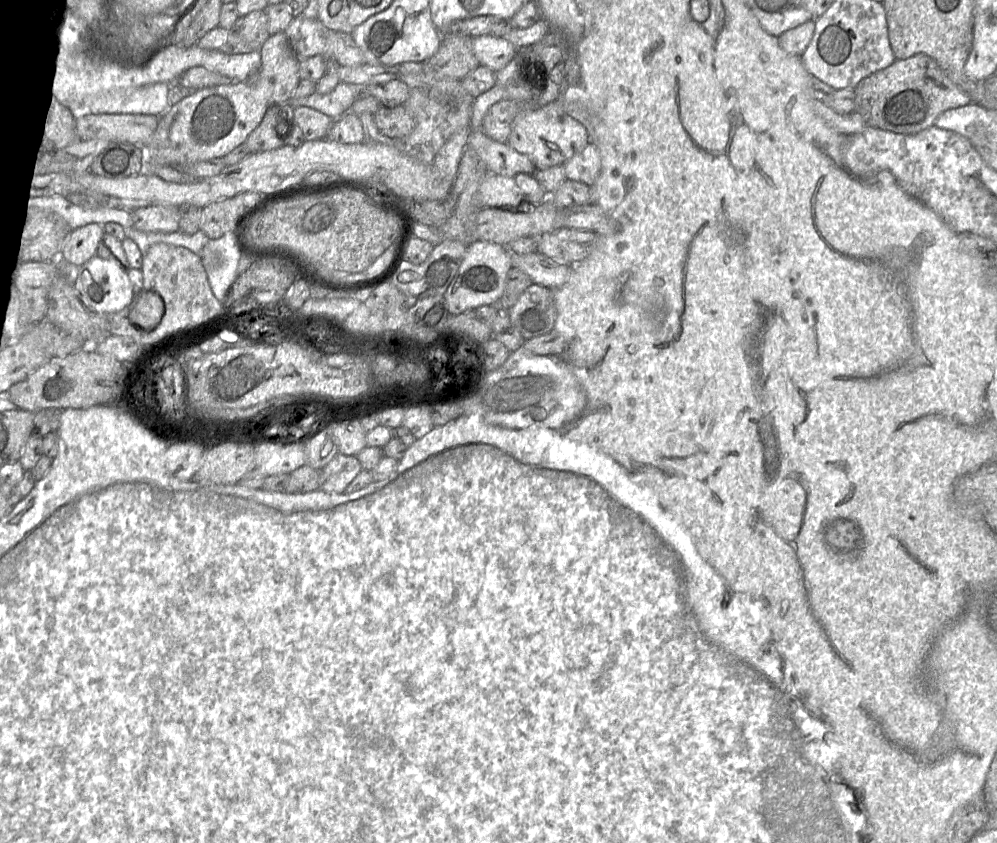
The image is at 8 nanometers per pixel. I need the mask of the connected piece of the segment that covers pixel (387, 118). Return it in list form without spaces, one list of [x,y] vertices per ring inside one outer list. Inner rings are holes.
[[[404,104],[395,107],[381,105],[373,117],[381,132],[391,139],[408,136],[415,128],[415,121]]]

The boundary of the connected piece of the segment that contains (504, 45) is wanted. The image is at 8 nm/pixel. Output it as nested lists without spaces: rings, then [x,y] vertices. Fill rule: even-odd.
[[[476,36],[472,48],[479,65],[494,72],[505,68],[518,54],[519,49],[505,37]]]

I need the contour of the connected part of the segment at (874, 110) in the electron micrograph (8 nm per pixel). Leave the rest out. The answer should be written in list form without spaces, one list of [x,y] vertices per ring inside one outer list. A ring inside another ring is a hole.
[[[922,53],[911,56],[907,59],[896,59],[890,66],[882,70],[879,70],[871,74],[870,76],[862,79],[858,83],[858,85],[854,88],[854,94],[855,94],[854,112],[859,113],[863,117],[863,119],[868,123],[868,125],[899,134],[916,134],[924,129],[934,126],[935,120],[943,112],[949,109],[958,108],[973,103],[971,97],[961,88],[959,88],[952,80],[950,80],[950,78],[944,73],[944,71],[940,68],[940,66],[934,59]]]

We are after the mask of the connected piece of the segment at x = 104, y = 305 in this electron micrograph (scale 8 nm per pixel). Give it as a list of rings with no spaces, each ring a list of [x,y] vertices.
[[[95,255],[81,266],[74,282],[83,301],[98,313],[114,313],[128,306],[134,289],[128,271],[117,260]]]

